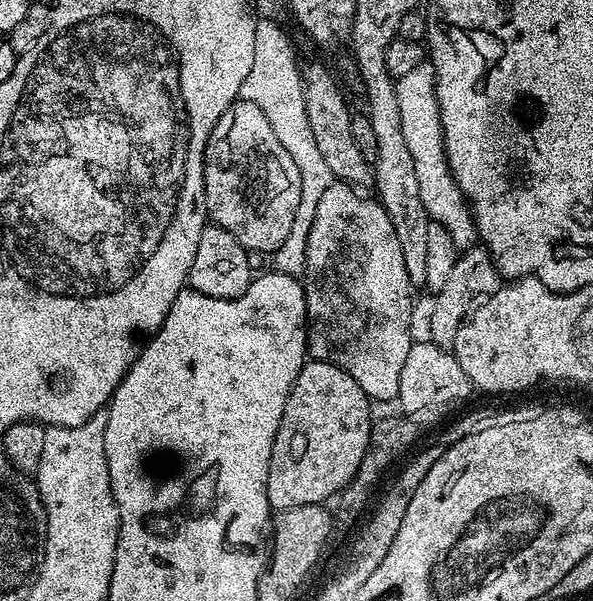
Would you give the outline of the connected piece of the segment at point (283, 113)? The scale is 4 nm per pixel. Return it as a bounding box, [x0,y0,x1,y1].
[239,17,334,276]

